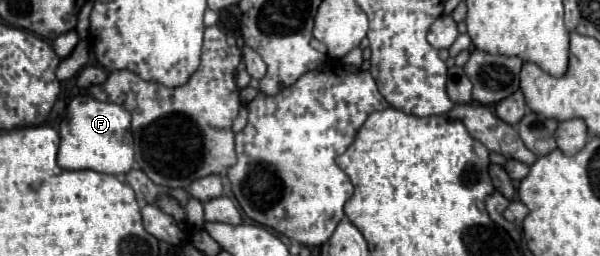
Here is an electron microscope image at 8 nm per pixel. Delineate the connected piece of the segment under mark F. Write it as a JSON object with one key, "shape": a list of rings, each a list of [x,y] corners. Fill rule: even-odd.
{"shape":[[[77,95],[61,121],[61,145],[57,151],[57,165],[63,169],[91,169],[99,173],[119,175],[133,165],[133,143],[129,139],[131,113],[117,103],[103,103],[89,95]],[[127,137],[127,143],[121,139]]]}

